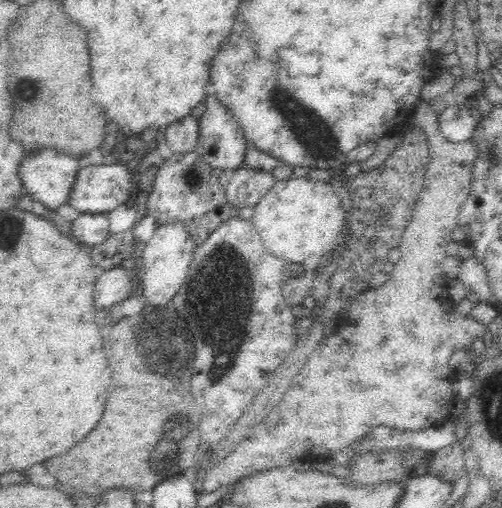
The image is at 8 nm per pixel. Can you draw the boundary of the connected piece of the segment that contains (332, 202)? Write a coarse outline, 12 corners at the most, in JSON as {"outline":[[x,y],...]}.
{"outline":[[274,182],[250,220],[267,252],[327,253],[343,208],[325,182]]}

